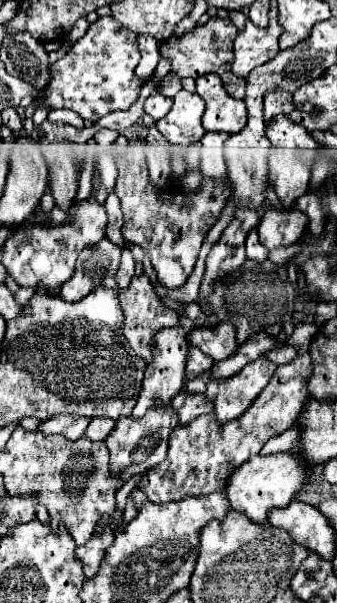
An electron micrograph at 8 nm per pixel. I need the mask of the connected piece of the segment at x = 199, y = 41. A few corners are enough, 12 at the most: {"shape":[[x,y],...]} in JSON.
{"shape":[[210,19],[184,37],[160,43],[172,73],[222,77],[226,93],[244,99],[244,77],[232,73],[238,29]]}

